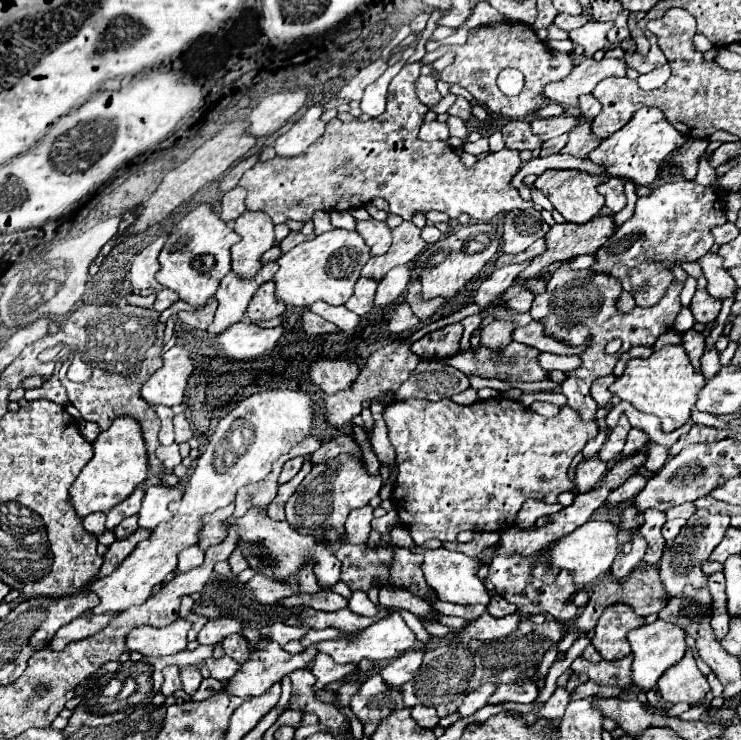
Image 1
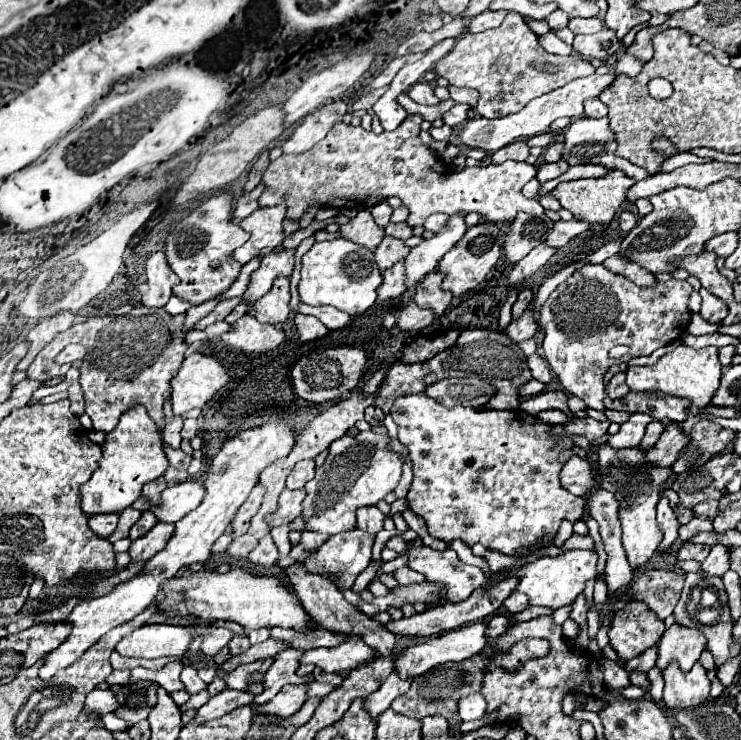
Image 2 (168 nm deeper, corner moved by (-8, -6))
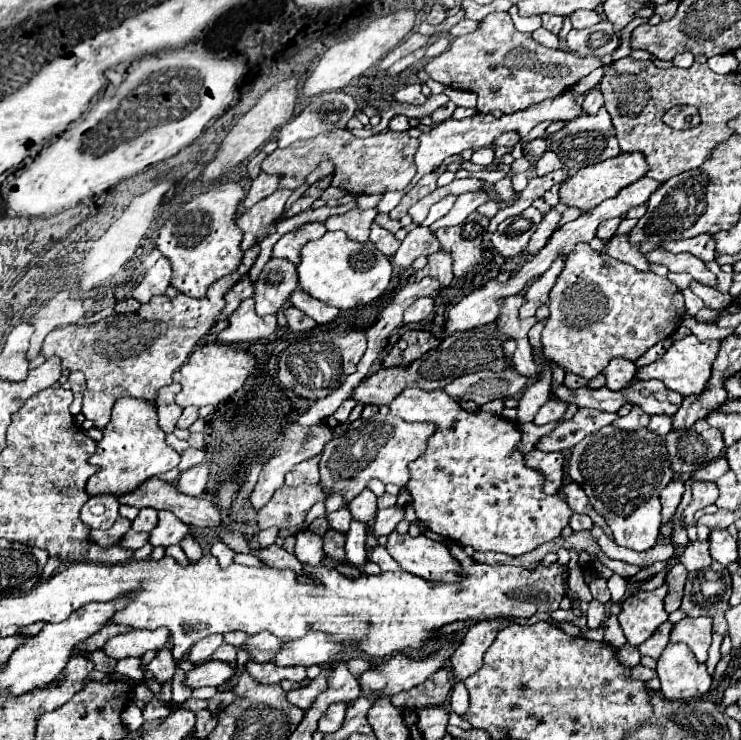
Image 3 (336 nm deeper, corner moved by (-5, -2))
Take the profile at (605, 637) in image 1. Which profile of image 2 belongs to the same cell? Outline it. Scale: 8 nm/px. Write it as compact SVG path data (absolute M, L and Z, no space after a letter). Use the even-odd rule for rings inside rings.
M630 602L626 608L618 610L612 628L610 628L610 644L618 652L620 660L630 660L642 654L646 648L656 646L660 634L664 634L666 626L644 602Z

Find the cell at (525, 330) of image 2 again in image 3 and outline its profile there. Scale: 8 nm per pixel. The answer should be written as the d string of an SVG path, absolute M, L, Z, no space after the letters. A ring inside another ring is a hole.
M557 258L557 262L553 262L553 266L545 272L545 274L541 274L539 278L535 278L529 286L527 286L527 290L525 290L525 302L523 302L523 306L519 308L519 318L531 318L531 316L535 316L535 310L541 306L541 304L547 304L549 300L549 290L551 290L551 286L555 284L555 280L557 280L557 276L561 274L561 270L563 270L563 260L561 258Z

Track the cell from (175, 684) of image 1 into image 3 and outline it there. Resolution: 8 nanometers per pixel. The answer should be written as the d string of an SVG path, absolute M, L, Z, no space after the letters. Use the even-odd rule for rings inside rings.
M169 648L159 650L157 656L149 662L147 668L155 674L155 680L157 680L157 682L161 682L161 684L169 682L169 680L173 678L173 674L175 674L175 662L173 662L171 650L169 650Z

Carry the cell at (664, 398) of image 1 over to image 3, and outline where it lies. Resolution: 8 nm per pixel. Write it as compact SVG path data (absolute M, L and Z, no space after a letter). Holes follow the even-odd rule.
M691 334L691 336L683 338L683 340L673 342L667 348L667 352L661 358L657 358L653 364L639 368L637 370L637 378L639 380L657 378L669 390L675 390L675 392L679 392L683 396L691 396L691 394L699 396L705 390L705 386L707 386L707 382L711 378L711 364L717 358L717 352L719 352L719 342L717 340L705 340L705 342L701 342L699 338L695 338Z

